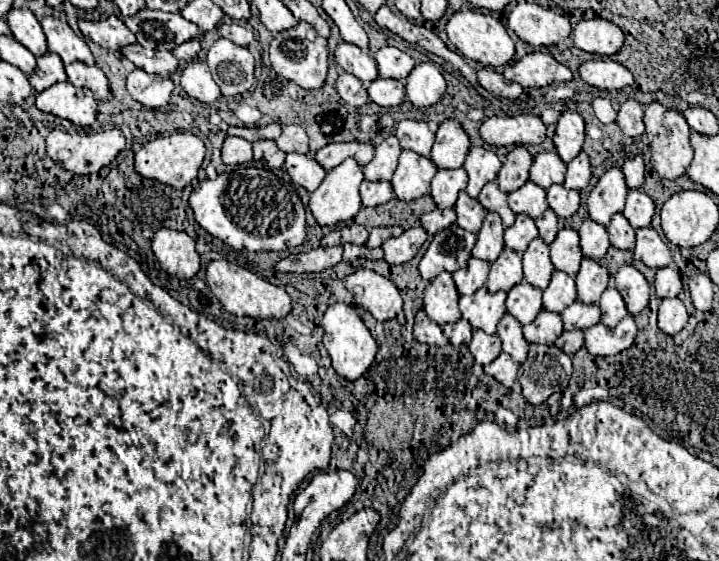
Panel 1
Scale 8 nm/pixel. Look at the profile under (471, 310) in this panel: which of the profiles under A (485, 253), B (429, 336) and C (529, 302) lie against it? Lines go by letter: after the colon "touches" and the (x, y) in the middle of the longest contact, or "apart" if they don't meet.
A: apart
B: apart
C: touches (504, 303)

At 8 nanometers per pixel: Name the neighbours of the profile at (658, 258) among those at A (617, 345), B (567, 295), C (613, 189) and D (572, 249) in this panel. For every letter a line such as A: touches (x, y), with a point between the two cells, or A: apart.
A: apart
B: apart
C: apart
D: apart

